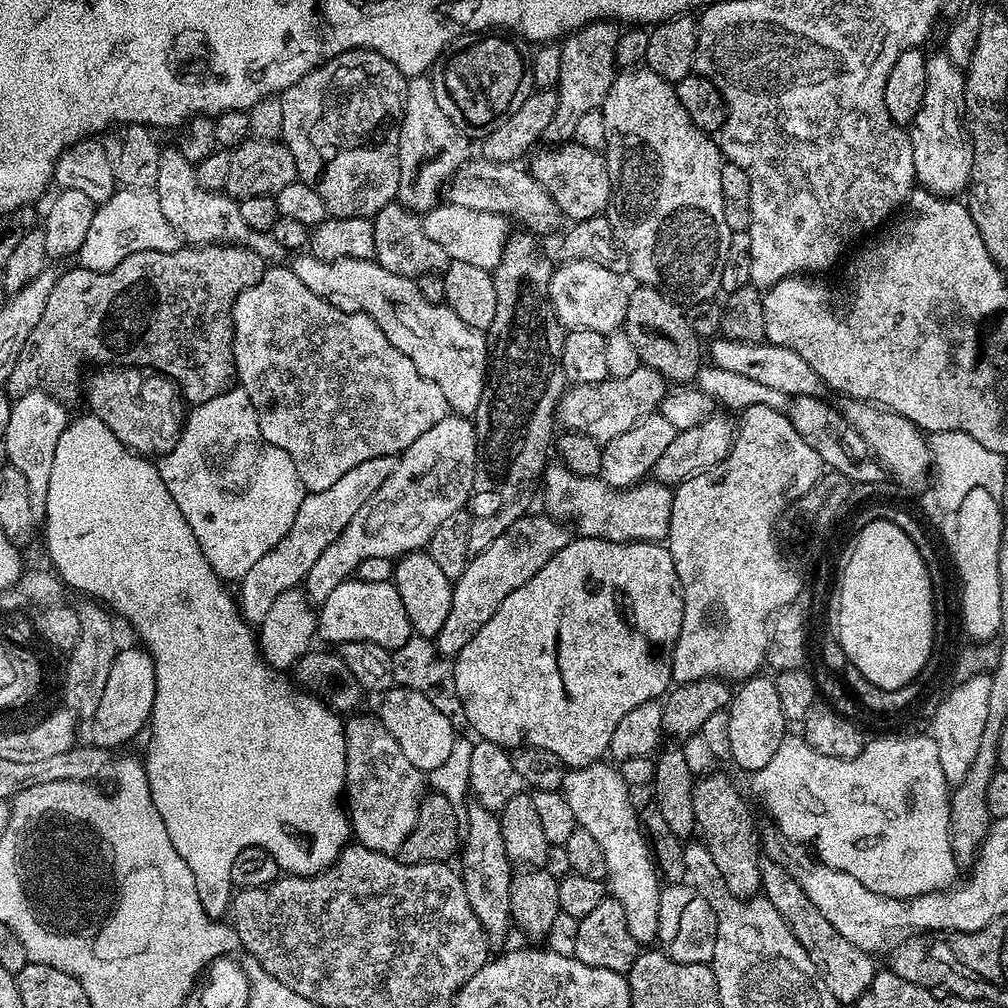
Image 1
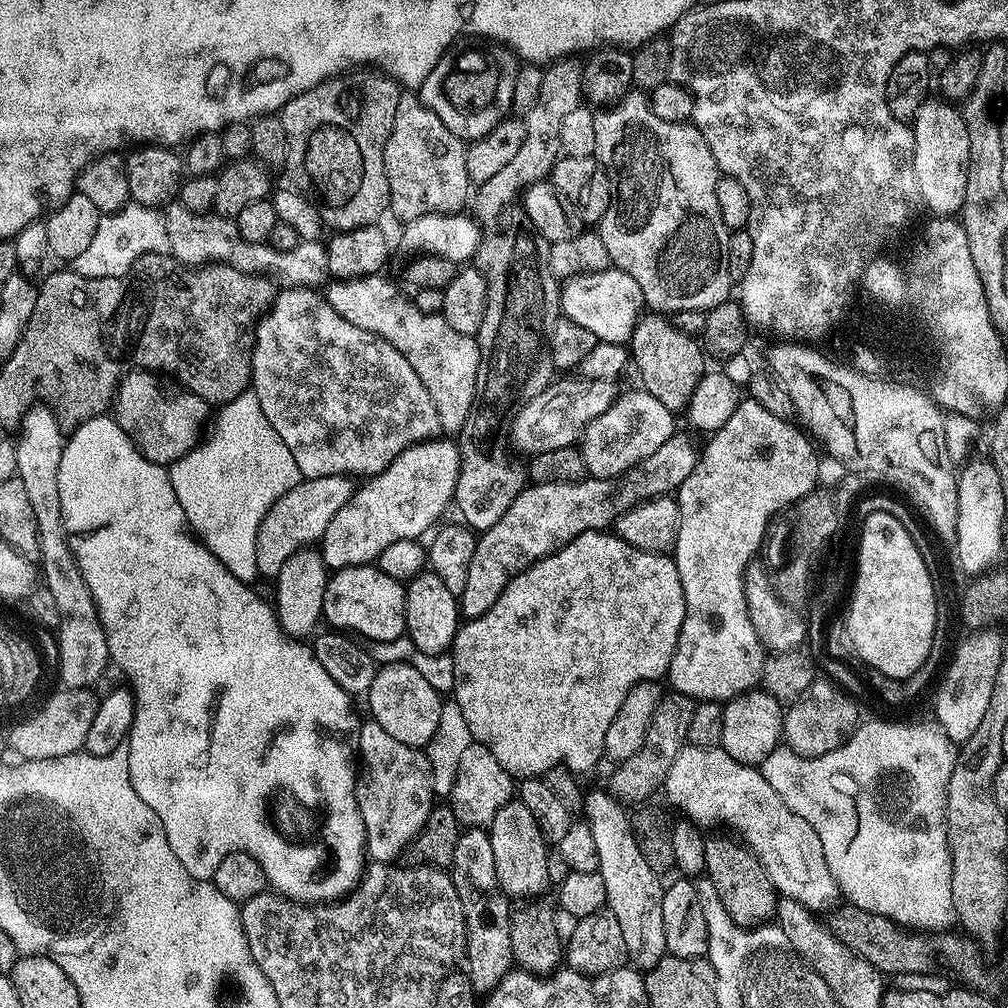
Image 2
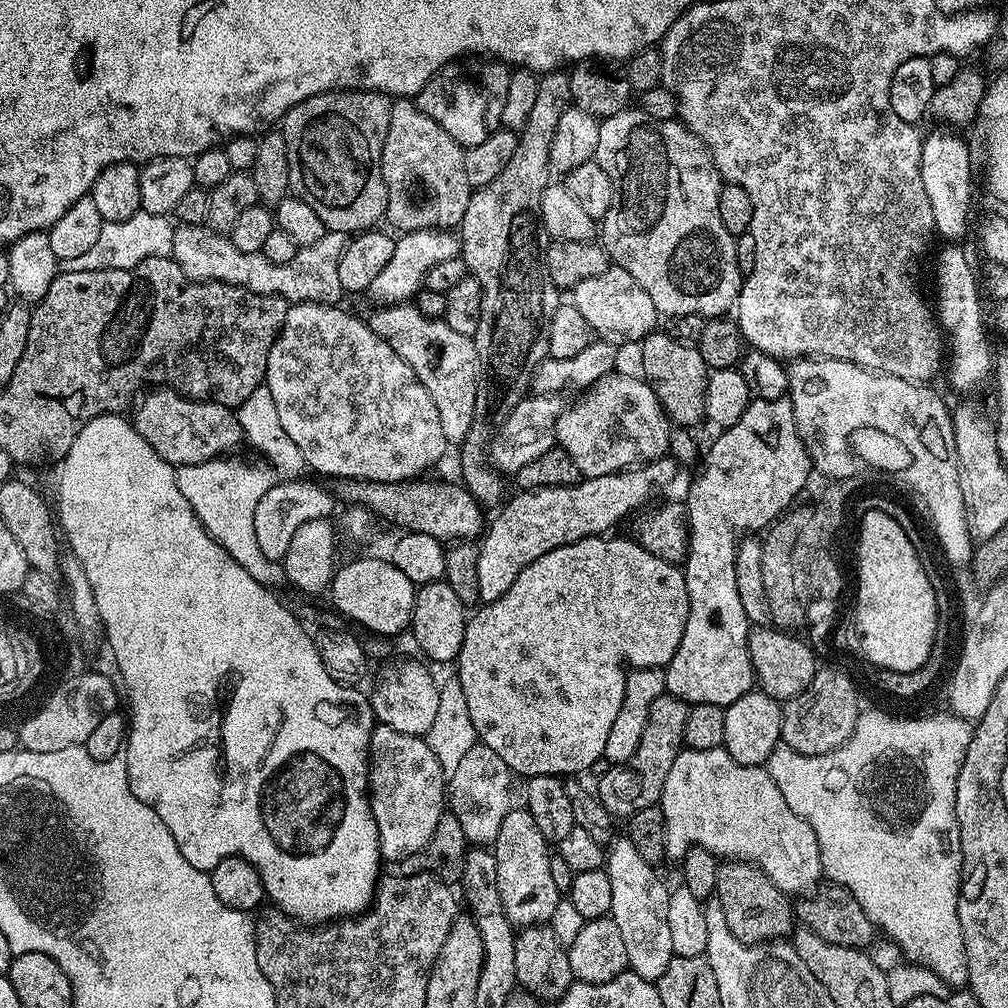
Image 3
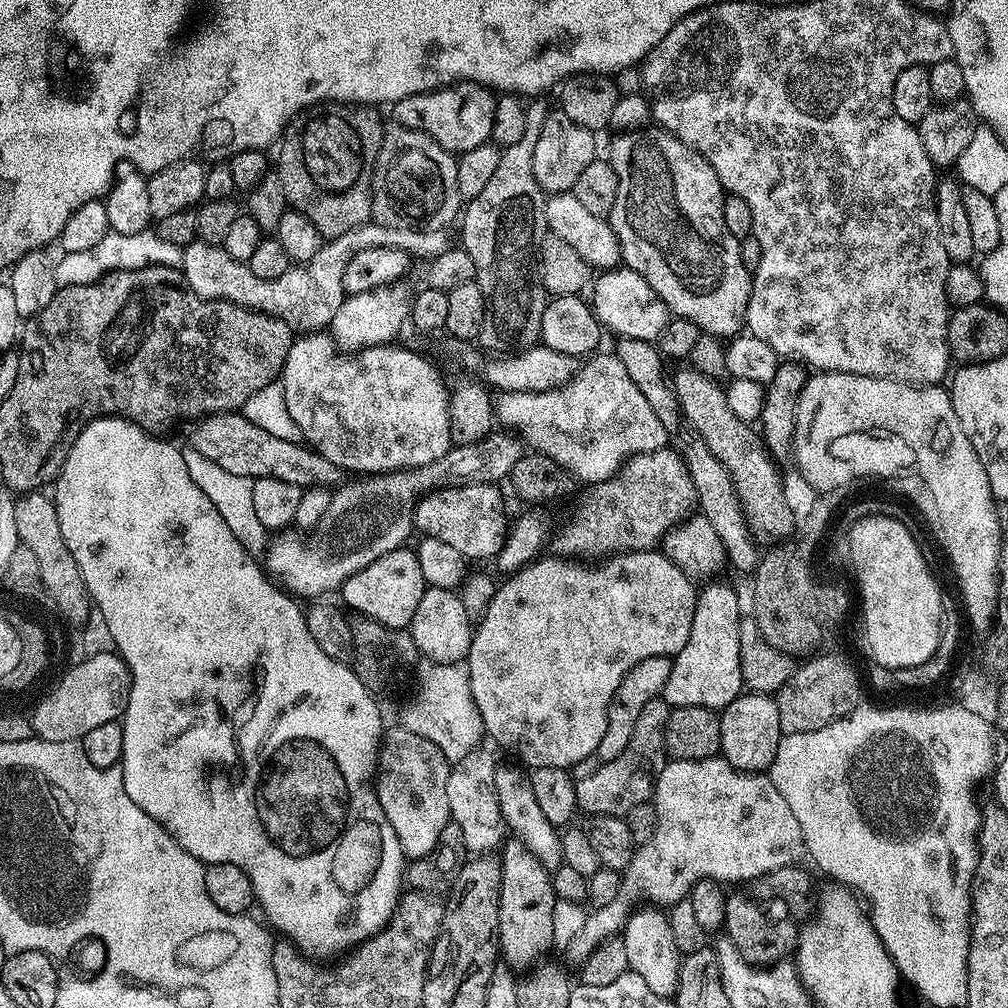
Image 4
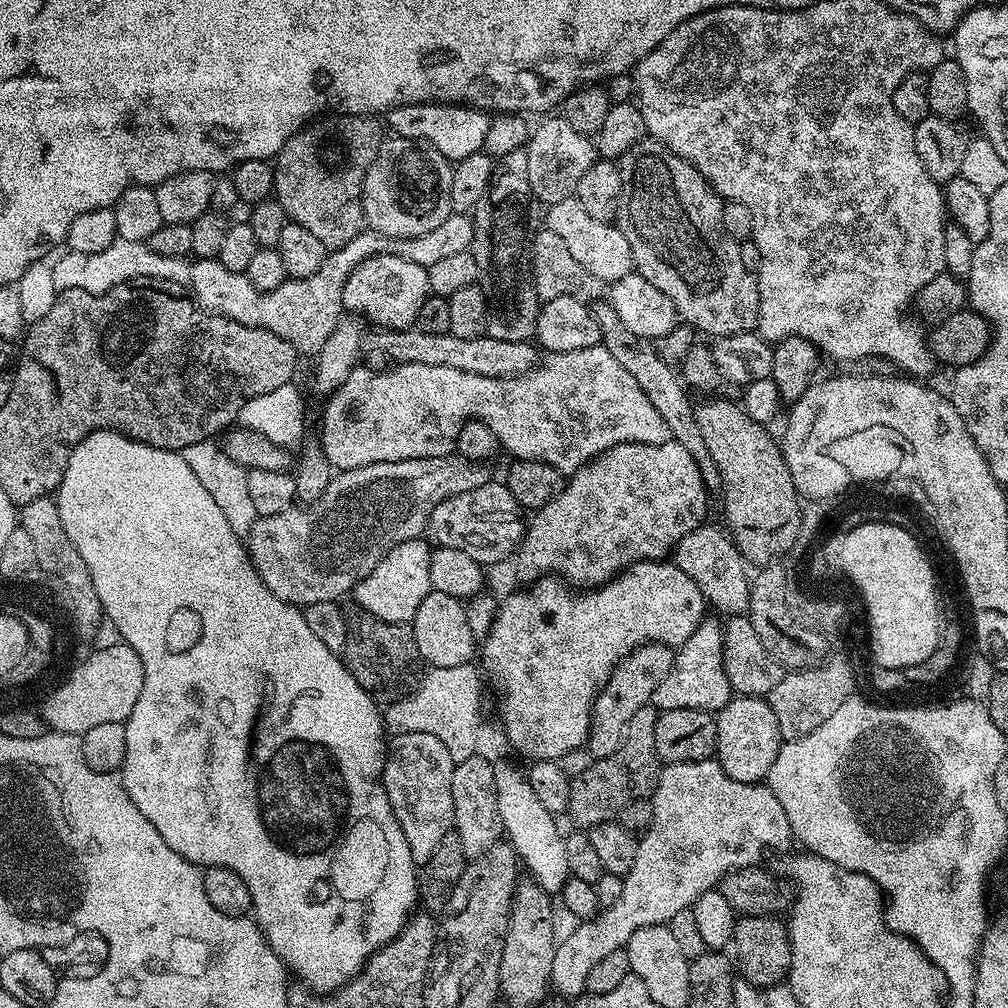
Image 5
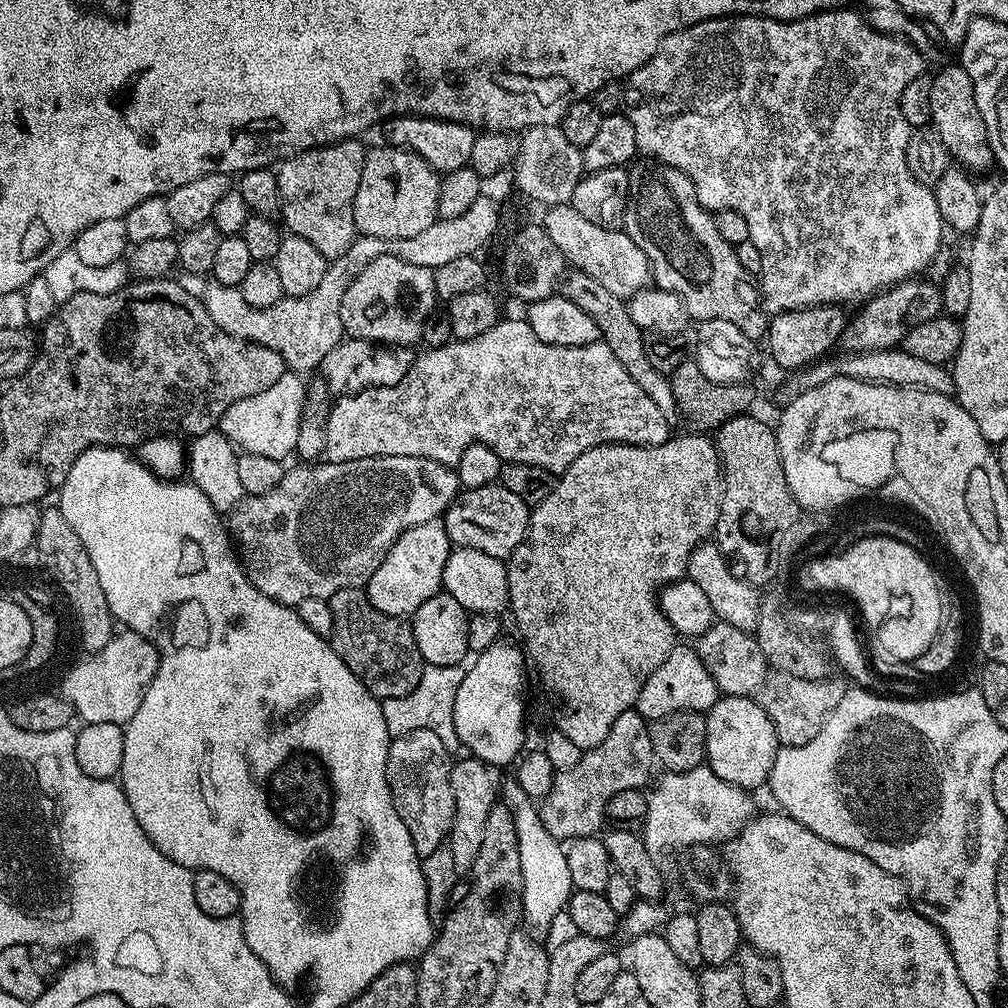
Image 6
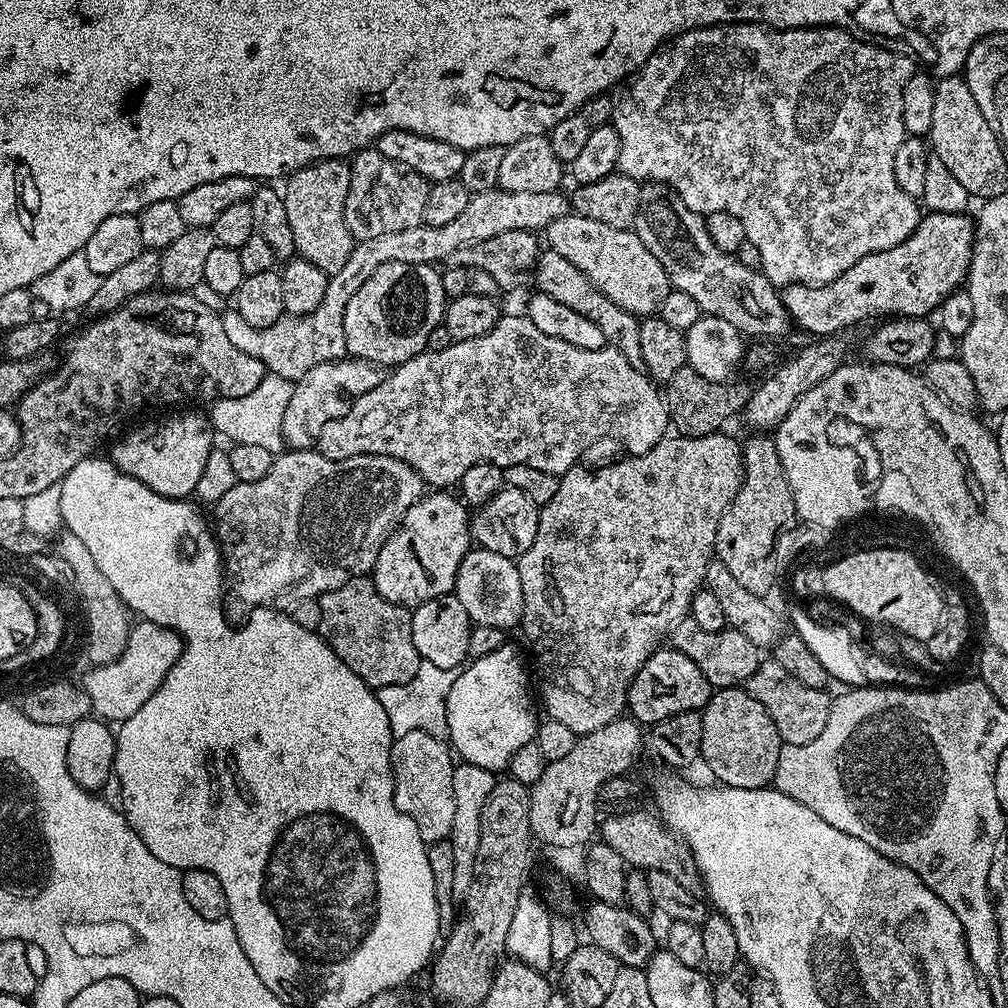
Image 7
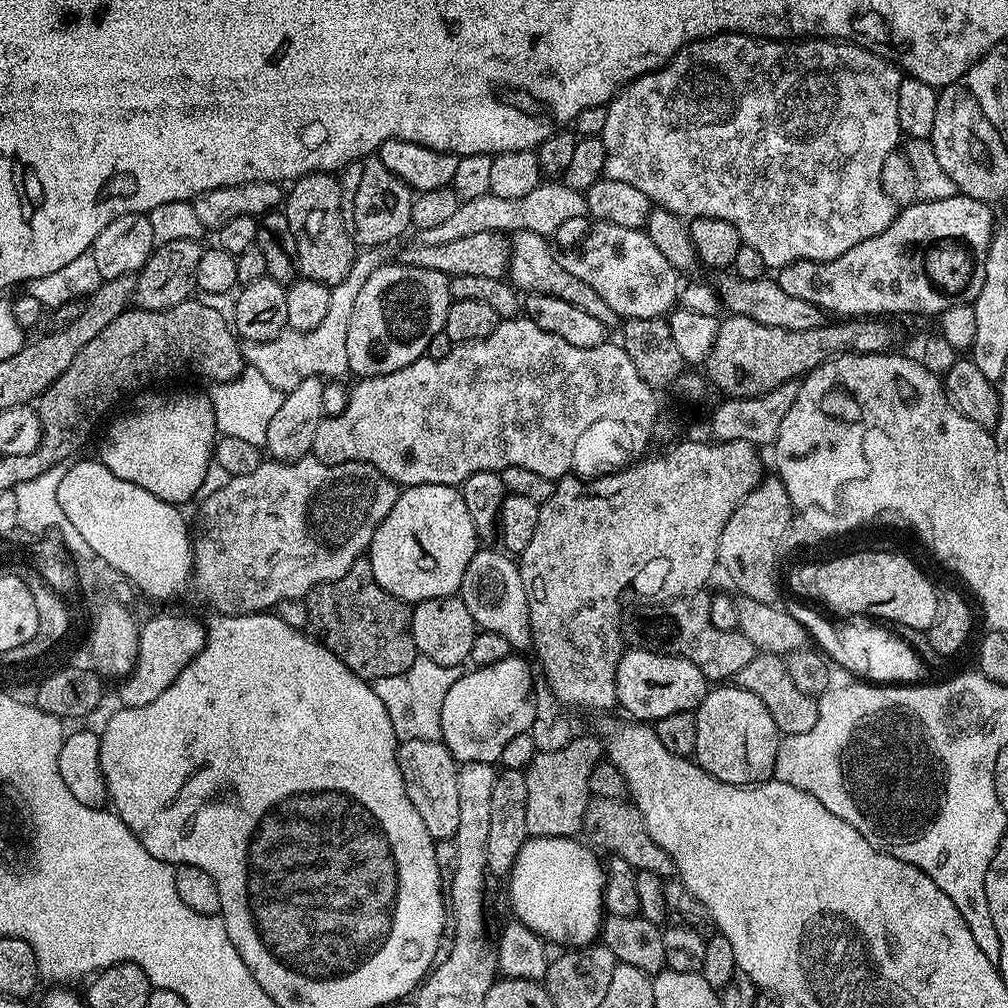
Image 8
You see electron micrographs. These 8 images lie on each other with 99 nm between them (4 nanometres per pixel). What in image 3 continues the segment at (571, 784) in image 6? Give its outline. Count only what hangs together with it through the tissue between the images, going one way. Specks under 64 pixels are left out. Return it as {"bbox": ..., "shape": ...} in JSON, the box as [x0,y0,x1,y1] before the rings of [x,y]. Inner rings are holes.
{"bbox":[602,694,689,814],"shape":[[[665,694],[654,698],[646,730],[642,730],[642,742],[634,758],[627,766],[621,767],[617,772],[611,772],[602,781],[602,788],[608,791],[603,793],[602,799],[609,812],[619,814],[623,808],[628,807],[632,812],[637,812],[659,805],[660,795],[666,786],[666,774],[670,774],[670,766],[674,766],[678,754],[685,747],[684,731],[689,707],[685,700],[679,700],[677,696]]]}

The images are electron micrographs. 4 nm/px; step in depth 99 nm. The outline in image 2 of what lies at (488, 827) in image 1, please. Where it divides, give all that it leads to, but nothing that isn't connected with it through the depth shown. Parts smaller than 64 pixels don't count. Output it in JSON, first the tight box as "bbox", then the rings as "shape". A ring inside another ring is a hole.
{"bbox":[450,826,514,994],"shape":[[[468,826],[461,831],[458,846],[454,846],[450,875],[466,918],[466,979],[473,992],[486,994],[514,968],[514,946],[510,946],[510,922],[514,908],[508,905],[510,897],[498,882],[494,846],[490,846],[490,835],[483,827]]]}

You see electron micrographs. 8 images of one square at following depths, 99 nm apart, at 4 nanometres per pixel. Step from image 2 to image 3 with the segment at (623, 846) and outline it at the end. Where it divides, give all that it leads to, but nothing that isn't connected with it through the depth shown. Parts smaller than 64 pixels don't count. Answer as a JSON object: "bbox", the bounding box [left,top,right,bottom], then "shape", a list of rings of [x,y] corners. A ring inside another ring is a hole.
{"bbox":[606,838,674,980],"shape":[[[627,838],[613,839],[606,852],[606,871],[610,878],[610,915],[614,922],[618,922],[618,930],[626,941],[628,968],[643,980],[660,980],[674,955],[670,946],[670,926],[666,919],[670,888],[660,881],[656,873],[659,871],[646,862],[638,850],[634,850],[634,842]]]}

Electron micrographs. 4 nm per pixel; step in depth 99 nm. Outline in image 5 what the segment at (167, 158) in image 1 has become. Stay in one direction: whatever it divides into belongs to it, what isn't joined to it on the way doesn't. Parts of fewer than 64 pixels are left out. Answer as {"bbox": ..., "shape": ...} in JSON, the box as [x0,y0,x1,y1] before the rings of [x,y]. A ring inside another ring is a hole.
{"bbox":[190,212,474,354],"shape":[[[453,212],[442,222],[442,226],[434,226],[430,234],[418,234],[418,238],[392,238],[371,230],[359,232],[346,246],[333,248],[328,257],[306,278],[284,280],[278,290],[260,292],[250,282],[250,278],[242,272],[226,270],[218,258],[192,260],[190,270],[190,292],[197,304],[215,316],[225,316],[246,326],[254,326],[262,330],[270,330],[278,334],[278,338],[286,338],[290,346],[298,354],[315,354],[326,346],[326,338],[334,334],[345,315],[342,306],[342,286],[346,286],[346,278],[354,274],[354,270],[371,256],[397,256],[406,258],[406,262],[418,262],[418,266],[429,268],[442,258],[450,258],[454,254],[469,251],[474,238],[474,225],[471,215]]]}

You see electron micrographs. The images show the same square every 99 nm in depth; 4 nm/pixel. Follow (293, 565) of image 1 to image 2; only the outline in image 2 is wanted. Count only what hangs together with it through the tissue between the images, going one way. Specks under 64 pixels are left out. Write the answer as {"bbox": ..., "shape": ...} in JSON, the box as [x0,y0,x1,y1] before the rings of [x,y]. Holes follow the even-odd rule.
{"bbox":[256,476,354,577],"shape":[[[327,476],[326,478],[314,478],[313,480],[301,479],[298,486],[294,486],[275,503],[275,506],[269,510],[262,522],[256,539],[257,573],[261,577],[276,577],[282,570],[282,566],[286,566],[288,559],[296,552],[307,549],[321,540],[326,526],[330,526],[330,518],[334,518],[334,514],[338,514],[338,510],[342,510],[342,506],[346,506],[346,502],[350,502],[353,491],[354,480],[350,476]]]}

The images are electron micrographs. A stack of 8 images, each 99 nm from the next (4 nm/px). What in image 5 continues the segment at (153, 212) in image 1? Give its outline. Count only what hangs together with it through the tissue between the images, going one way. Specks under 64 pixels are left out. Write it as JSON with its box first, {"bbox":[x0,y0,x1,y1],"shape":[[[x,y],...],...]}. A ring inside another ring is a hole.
{"bbox":[50,238,192,294],"shape":[[[118,238],[110,246],[106,246],[106,250],[98,250],[98,254],[78,254],[71,250],[65,253],[65,256],[52,260],[50,264],[57,293],[86,290],[90,294],[98,294],[128,280],[140,280],[143,276],[165,280],[177,286],[191,285],[192,260],[188,256],[170,258],[166,254],[154,254],[154,250],[150,250],[146,242],[126,242]]]}

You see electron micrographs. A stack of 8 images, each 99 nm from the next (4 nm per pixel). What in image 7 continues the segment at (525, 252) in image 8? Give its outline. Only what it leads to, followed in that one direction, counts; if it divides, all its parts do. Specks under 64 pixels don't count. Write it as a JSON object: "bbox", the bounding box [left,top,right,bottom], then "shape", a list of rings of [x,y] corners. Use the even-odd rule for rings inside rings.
{"bbox":[534,250,643,369],"shape":[[[551,250],[541,251],[536,258],[534,284],[539,291],[550,294],[550,298],[558,298],[558,302],[570,306],[570,310],[578,310],[578,314],[590,318],[590,322],[594,322],[594,326],[602,330],[605,341],[611,347],[618,349],[632,368],[643,369],[641,347],[638,346],[640,320],[633,312],[622,310],[622,306],[610,302],[610,298],[606,298],[606,294],[602,294],[602,290],[598,290],[598,286],[594,286],[594,282],[590,282],[590,278],[586,278],[582,270],[578,270],[578,266],[562,258],[562,254]]]}

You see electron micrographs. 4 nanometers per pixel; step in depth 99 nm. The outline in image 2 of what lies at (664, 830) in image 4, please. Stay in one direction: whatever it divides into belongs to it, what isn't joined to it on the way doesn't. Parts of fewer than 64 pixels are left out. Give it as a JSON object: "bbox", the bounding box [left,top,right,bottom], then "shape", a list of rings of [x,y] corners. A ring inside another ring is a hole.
{"bbox":[663,742,842,914],"shape":[[[689,742],[684,745],[682,750],[678,750],[678,758],[674,758],[674,766],[670,766],[670,774],[666,778],[663,791],[668,792],[672,799],[680,803],[681,808],[685,811],[683,813],[693,824],[701,826],[730,824],[737,828],[741,832],[739,835],[743,841],[760,860],[761,866],[766,870],[770,882],[776,887],[780,896],[794,898],[798,902],[802,902],[802,906],[806,906],[817,914],[824,914],[823,912],[828,911],[831,913],[833,911],[831,908],[836,903],[841,903],[842,897],[838,882],[834,878],[834,874],[830,874],[830,866],[826,866],[822,838],[818,838],[814,826],[810,826],[810,822],[806,822],[806,818],[794,814],[794,810],[790,810],[790,806],[786,806],[786,802],[782,802],[778,790],[774,790],[774,786],[770,786],[770,782],[766,782],[763,771],[759,767],[743,764],[730,758],[730,754],[726,754],[726,750],[722,747],[707,748],[706,746],[694,746]]]}

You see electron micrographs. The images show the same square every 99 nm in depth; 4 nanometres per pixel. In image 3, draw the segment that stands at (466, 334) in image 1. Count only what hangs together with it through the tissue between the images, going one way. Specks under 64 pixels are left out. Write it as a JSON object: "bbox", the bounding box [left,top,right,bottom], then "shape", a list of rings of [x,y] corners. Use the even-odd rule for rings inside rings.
{"bbox":[366,302,482,446],"shape":[[[405,302],[402,304],[389,304],[380,306],[375,309],[377,312],[372,317],[367,317],[366,323],[369,330],[378,334],[397,354],[414,370],[418,382],[426,386],[426,394],[434,398],[434,406],[438,406],[438,418],[442,421],[442,434],[446,434],[446,442],[449,446],[459,446],[464,443],[466,434],[474,426],[478,419],[478,385],[482,380],[482,369],[480,361],[476,359],[476,342],[475,339],[466,334],[457,334],[443,318],[431,320],[423,316],[417,310],[415,303]]]}

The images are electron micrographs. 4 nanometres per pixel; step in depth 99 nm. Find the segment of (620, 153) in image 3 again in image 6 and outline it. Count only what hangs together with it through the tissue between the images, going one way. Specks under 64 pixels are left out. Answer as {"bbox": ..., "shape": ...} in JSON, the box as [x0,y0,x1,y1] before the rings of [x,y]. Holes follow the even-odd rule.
{"bbox":[622,162,770,341],"shape":[[[659,162],[633,163],[628,168],[628,177],[630,194],[626,202],[626,218],[622,230],[627,236],[634,238],[634,243],[642,249],[642,254],[646,254],[652,267],[655,287],[678,294],[693,321],[734,322],[734,326],[738,326],[742,334],[759,341],[767,333],[770,319],[764,307],[761,289],[753,273],[747,272],[742,262],[738,262],[734,245],[726,242],[722,234],[718,234],[715,215],[698,202],[694,194],[694,182],[690,182],[690,178],[682,170]]]}

